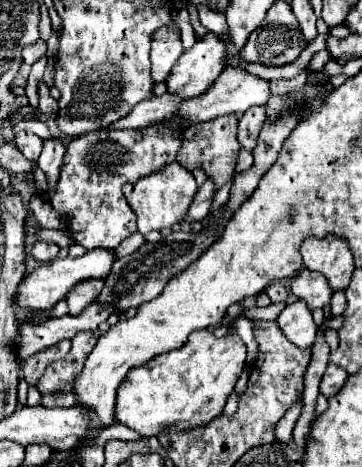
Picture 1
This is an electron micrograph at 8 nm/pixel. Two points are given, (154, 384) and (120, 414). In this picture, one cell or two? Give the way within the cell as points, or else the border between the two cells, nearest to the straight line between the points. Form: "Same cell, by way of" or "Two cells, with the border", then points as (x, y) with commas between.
Same cell, by way of (137, 410)

